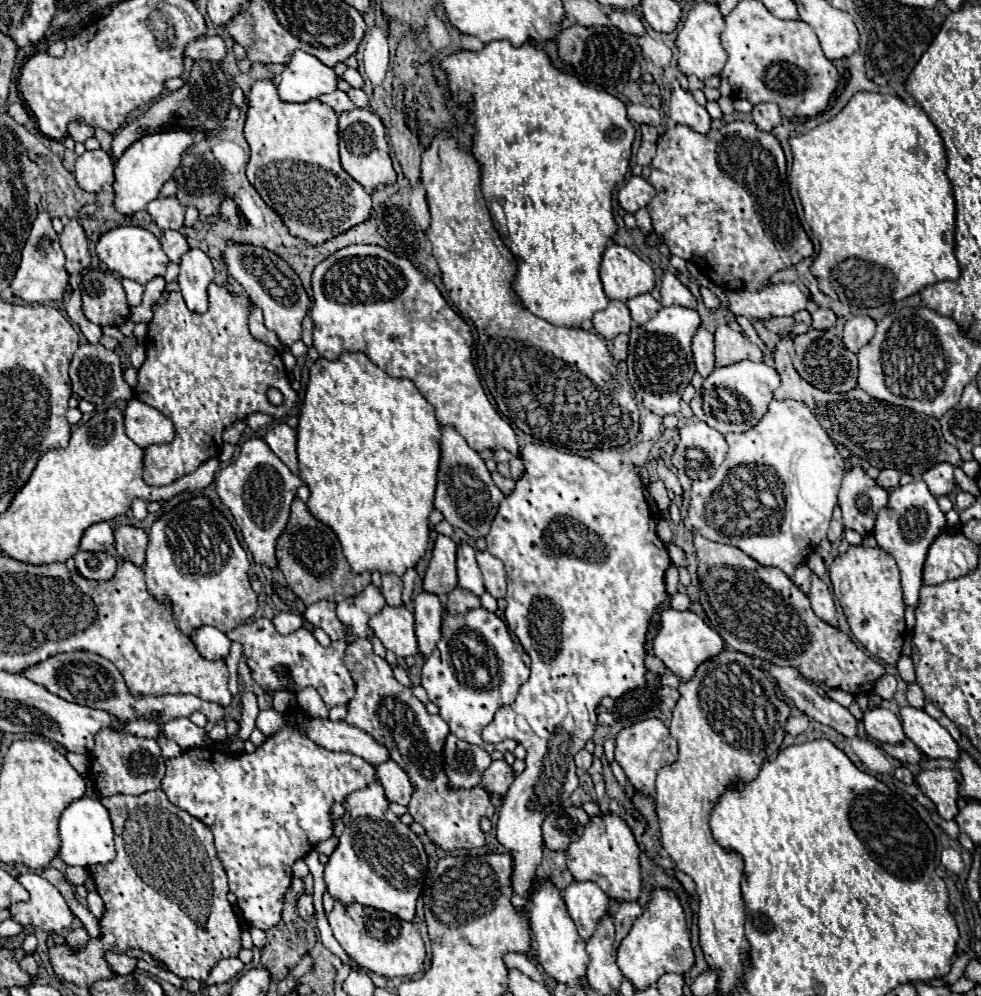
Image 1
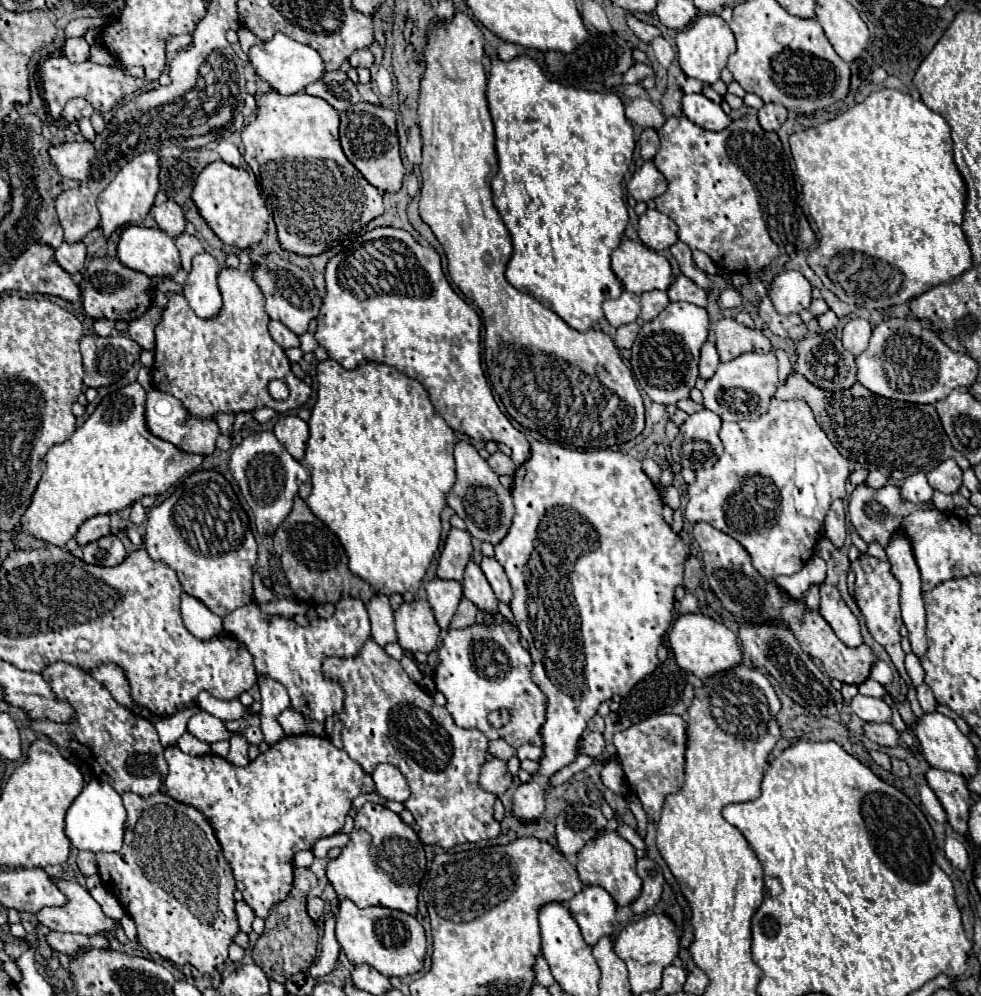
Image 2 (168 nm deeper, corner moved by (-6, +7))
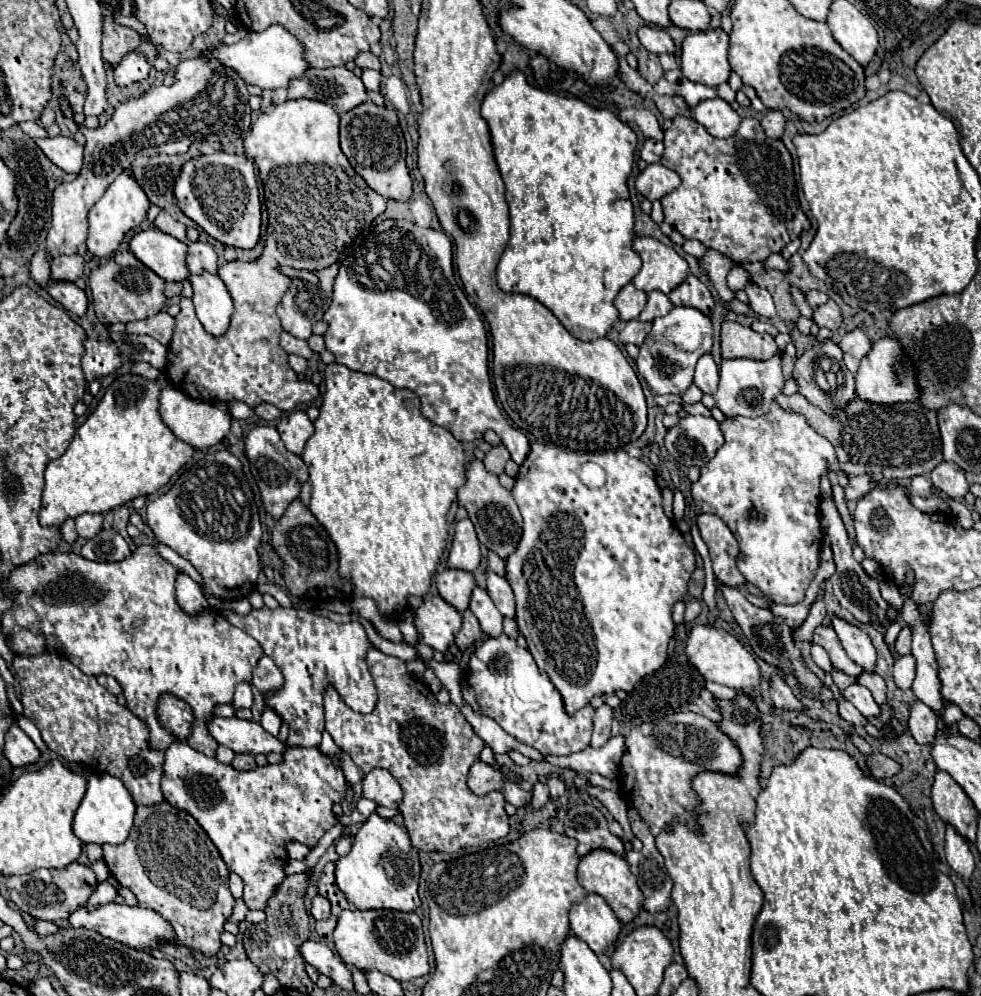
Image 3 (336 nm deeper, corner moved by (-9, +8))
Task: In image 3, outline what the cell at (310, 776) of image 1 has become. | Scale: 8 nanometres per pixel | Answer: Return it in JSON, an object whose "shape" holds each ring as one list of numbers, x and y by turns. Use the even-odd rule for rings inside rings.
{"shape":[[162,694,158,698,156,716,160,726,174,736,164,758,164,800,194,816,218,848,228,870,242,878,244,902,248,908,264,910,268,896,272,896,276,884,284,880,282,868,288,862,286,844,298,840,312,848,336,822,332,804,346,796,346,778,342,770,318,748,288,748,282,764,238,772,188,746,186,738,192,732,194,712,184,700]]}

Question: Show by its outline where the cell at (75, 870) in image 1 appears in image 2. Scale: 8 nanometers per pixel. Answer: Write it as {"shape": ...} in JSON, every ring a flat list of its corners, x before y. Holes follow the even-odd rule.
{"shape":[[79,851,77,855,77,867,85,877,91,877,97,873,97,863,95,863,95,853,89,851]]}

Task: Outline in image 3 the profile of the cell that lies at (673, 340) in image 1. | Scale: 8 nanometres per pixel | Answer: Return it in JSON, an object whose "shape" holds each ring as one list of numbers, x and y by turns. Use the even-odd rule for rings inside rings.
{"shape":[[674,306,666,316,660,316,652,322,652,332,640,346,636,358,638,372,648,382,652,394,676,394,682,396,692,384,696,362,712,350,712,322,696,308]]}

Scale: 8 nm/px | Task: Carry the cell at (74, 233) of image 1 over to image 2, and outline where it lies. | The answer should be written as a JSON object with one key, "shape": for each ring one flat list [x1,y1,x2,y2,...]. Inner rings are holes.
{"shape":[[75,241,75,243,63,243,57,251,55,251,57,263,67,271,67,273,77,273,83,269,85,265,85,257,87,257,87,247,83,241]]}

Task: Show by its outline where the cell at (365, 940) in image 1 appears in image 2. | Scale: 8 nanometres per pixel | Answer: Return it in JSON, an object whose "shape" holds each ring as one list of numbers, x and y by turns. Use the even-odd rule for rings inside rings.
{"shape":[[343,899,339,903,335,933,347,959,355,965,367,963,387,977,413,975,423,969,423,959,427,951,427,937,425,937,423,925,415,917,403,911,395,911,387,907,359,909,353,901]]}

